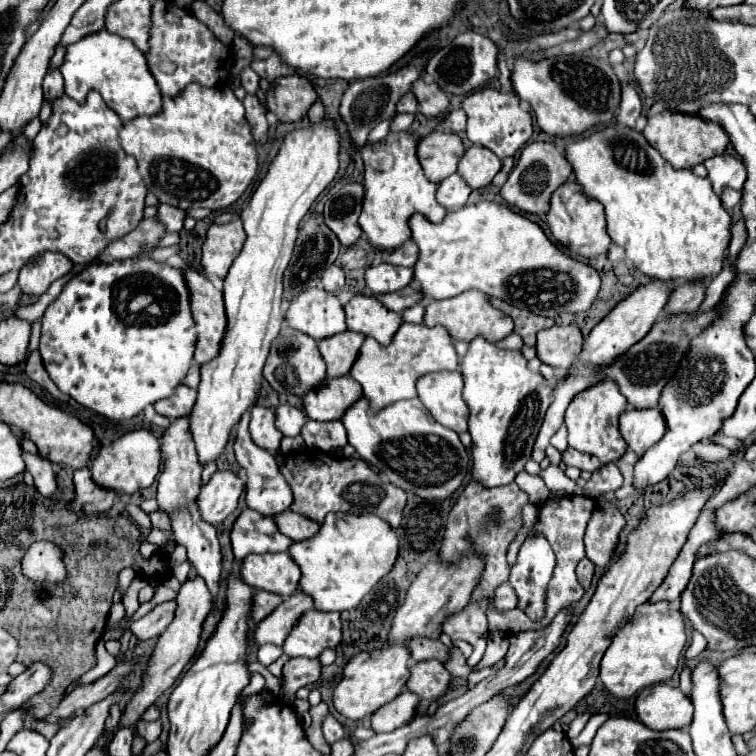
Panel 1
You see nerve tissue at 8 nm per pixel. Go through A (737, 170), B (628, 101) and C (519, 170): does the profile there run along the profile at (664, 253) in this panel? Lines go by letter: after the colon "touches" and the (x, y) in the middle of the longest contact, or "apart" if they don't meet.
A: touches (711, 186)
B: touches (624, 126)
C: touches (569, 162)

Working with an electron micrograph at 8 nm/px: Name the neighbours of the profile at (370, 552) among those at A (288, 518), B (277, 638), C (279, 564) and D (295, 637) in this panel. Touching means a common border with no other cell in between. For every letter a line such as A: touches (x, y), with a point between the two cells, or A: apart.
A: touches (308, 537)
B: touches (308, 596)
C: touches (298, 566)
D: touches (326, 611)

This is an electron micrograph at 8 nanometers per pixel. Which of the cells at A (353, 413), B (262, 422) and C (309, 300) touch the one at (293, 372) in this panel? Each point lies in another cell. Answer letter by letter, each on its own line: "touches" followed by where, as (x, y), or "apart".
A: apart
B: apart
C: touches (300, 331)

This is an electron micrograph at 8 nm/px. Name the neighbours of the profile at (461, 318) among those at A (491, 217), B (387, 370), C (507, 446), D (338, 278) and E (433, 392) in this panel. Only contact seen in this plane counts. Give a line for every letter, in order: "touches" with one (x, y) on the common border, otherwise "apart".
A: touches (460, 293)
B: touches (443, 327)
C: touches (483, 339)
D: apart
E: apart

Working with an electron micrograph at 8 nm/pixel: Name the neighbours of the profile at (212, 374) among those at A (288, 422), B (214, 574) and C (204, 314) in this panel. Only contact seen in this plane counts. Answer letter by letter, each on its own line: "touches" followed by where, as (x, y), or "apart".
A: apart
B: touches (193, 443)
C: touches (225, 331)

